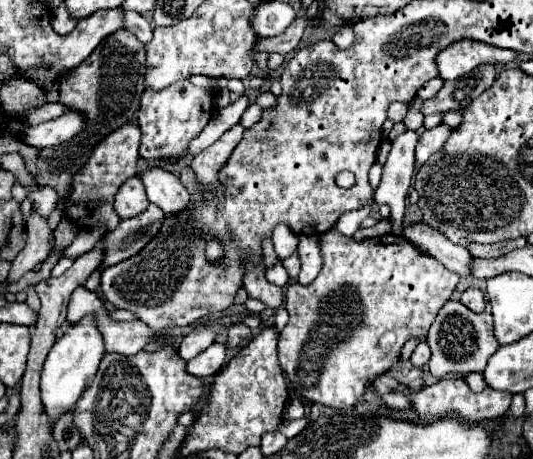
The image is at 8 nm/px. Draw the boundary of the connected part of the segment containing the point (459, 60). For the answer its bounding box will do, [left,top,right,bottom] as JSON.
[437,40,517,80]

